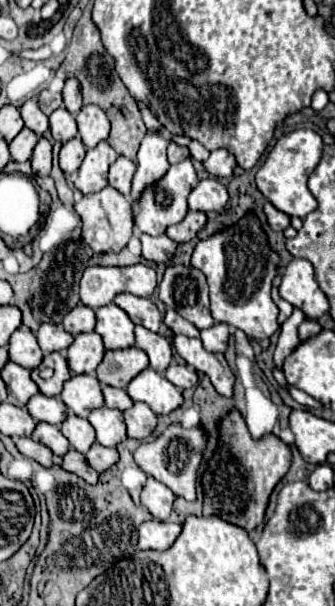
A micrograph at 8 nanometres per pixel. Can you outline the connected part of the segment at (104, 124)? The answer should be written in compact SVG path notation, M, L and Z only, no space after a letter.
M83 106L77 114L79 136L87 148L95 148L109 136L109 120L99 106Z

